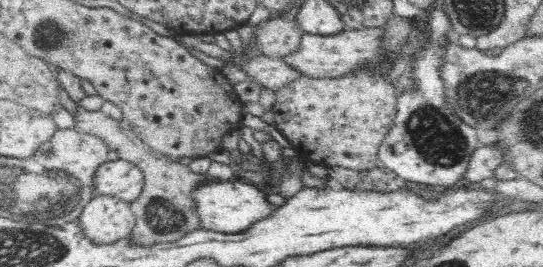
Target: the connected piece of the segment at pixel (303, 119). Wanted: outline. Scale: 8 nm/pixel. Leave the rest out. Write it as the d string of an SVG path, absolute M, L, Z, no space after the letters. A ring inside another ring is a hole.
M370 71L338 78L302 75L275 94L275 127L304 161L367 171L382 165L379 148L397 114L398 90L386 77Z

